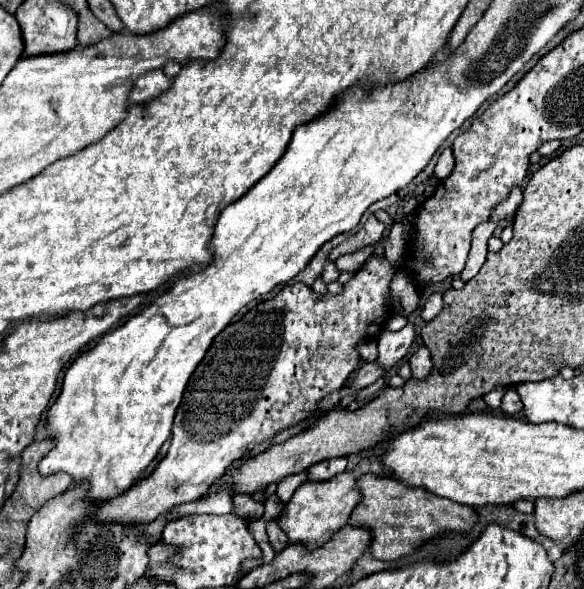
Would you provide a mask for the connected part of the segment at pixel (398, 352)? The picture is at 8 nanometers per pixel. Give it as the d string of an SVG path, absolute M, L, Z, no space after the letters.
M406 324L398 332L384 330L378 336L378 364L382 364L384 368L396 366L408 354L414 338L416 338L416 326L414 324Z

